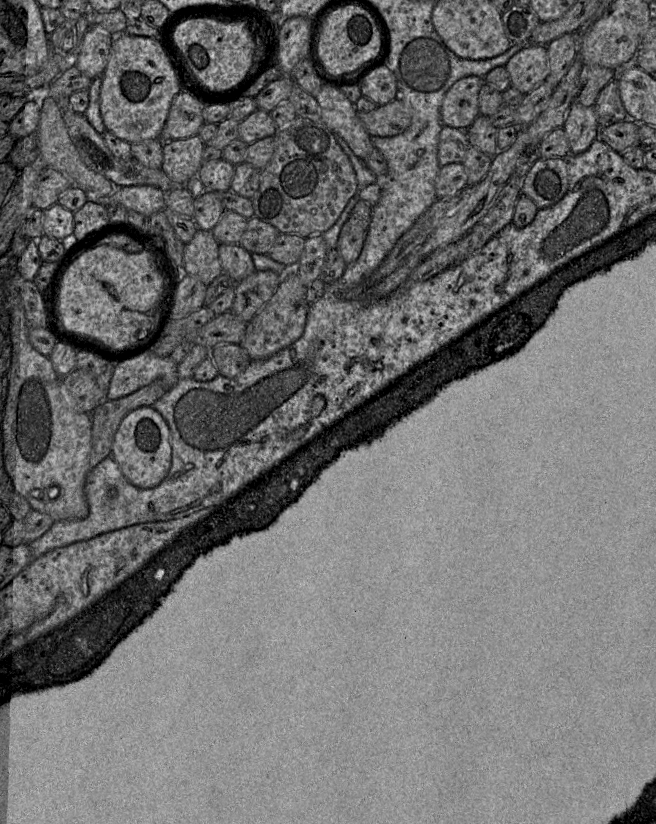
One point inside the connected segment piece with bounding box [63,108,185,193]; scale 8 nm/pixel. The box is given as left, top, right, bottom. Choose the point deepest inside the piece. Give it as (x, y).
(90, 145)

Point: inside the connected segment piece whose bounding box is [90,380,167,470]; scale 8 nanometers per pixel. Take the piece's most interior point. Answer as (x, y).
(106, 418)

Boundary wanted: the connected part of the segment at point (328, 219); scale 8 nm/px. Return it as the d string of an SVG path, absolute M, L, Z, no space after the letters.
M297 116L286 127L278 130L274 153L260 171L260 185L251 200L254 216L273 225L280 233L297 234L306 239L327 231L355 195L358 195L356 173L349 157L338 144L337 135L322 121Z

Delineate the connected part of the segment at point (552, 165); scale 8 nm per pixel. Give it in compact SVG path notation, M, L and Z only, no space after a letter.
M567 158L538 159L521 182L522 194L530 198L538 209L559 202L568 188Z

